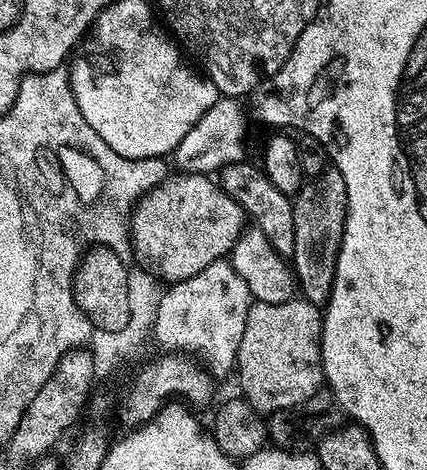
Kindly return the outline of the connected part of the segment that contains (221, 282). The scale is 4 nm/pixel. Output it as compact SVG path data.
M227 259L213 261L213 265L205 265L201 273L183 279L179 283L170 284L161 295L161 305L158 306L154 326L154 342L160 343L167 353L186 353L194 357L208 372L210 370L217 378L223 379L236 370L238 346L241 345L242 333L245 332L245 321L252 305L249 285L241 281L241 277L231 268Z

